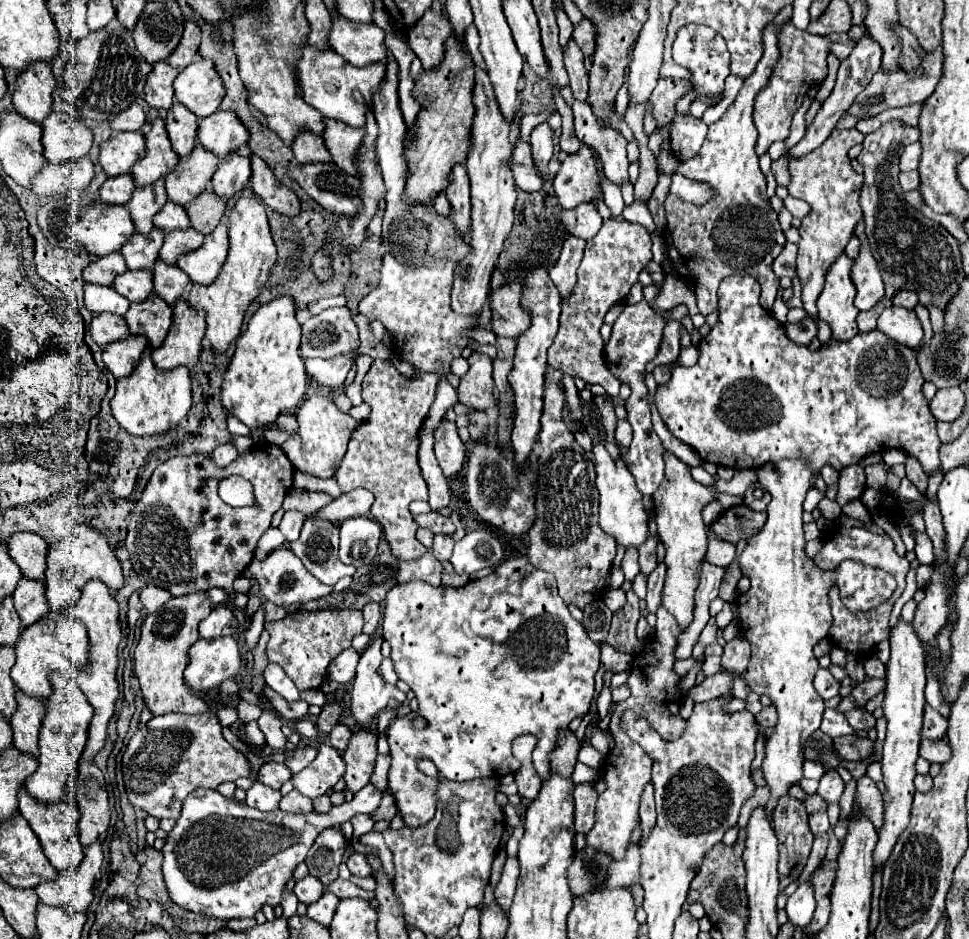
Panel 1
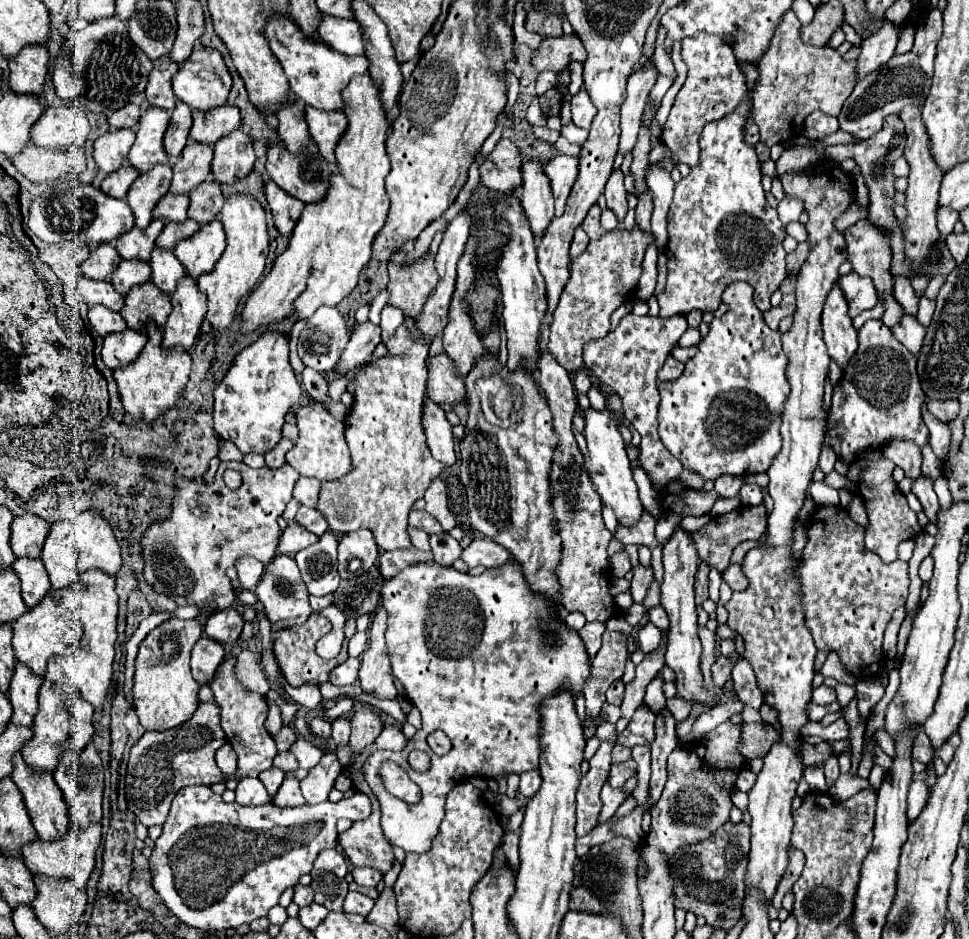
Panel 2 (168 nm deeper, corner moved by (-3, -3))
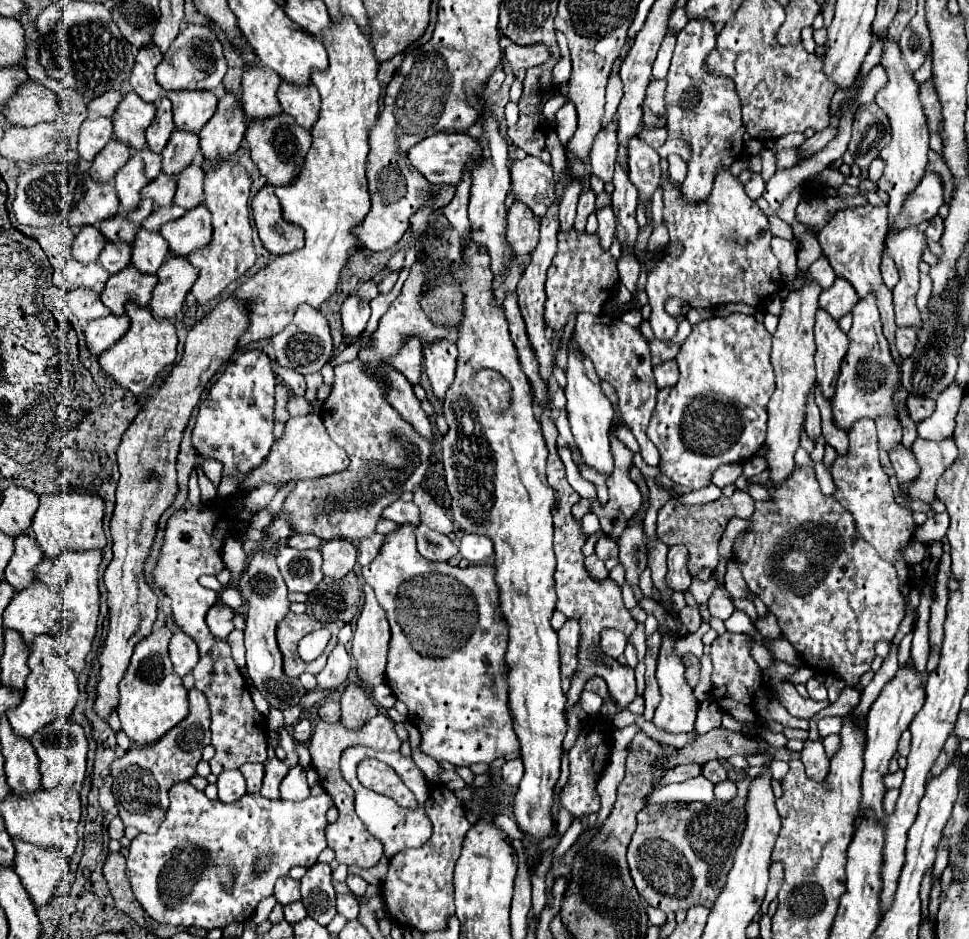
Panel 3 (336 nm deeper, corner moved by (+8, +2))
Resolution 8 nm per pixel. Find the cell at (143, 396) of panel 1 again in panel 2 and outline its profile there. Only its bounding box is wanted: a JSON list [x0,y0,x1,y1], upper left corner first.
[114,319,192,423]

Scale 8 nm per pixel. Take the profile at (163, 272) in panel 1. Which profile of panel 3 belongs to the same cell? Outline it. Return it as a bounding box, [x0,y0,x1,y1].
[131,230,169,274]

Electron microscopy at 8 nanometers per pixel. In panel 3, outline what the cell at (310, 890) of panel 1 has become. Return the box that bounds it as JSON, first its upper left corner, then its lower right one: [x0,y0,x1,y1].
[275,876,301,906]

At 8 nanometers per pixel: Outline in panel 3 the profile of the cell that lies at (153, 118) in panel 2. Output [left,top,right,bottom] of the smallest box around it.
[113,92,155,150]

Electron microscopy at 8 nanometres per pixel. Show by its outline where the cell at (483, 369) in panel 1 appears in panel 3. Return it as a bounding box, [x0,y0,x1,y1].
[391,338,423,386]

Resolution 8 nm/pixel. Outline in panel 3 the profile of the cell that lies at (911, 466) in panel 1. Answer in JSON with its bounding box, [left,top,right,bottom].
[877,418,903,452]

